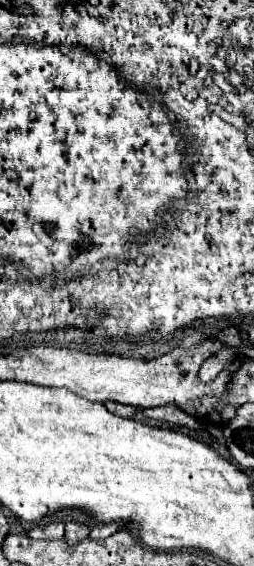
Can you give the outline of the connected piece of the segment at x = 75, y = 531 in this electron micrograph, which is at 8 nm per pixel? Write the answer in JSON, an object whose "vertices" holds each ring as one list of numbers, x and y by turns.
{"vertices":[[67,519,67,521,65,521,65,539,67,539,71,545,79,543,81,539,85,539,85,537,89,535,89,531,91,531,91,527,89,527,87,523,77,523,77,521,73,521,73,519]]}

